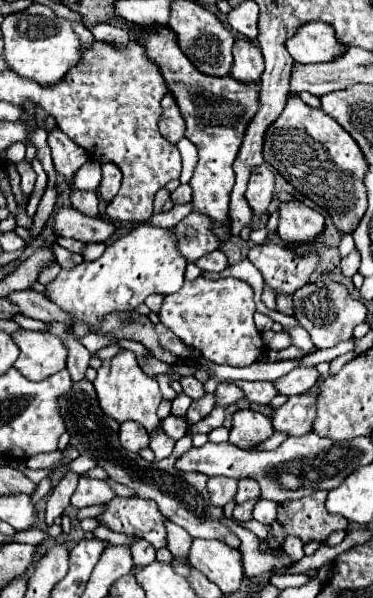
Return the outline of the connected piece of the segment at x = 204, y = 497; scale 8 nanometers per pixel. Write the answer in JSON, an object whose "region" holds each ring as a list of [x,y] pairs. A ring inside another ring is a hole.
{"region":[[[84,378],[80,382],[74,382],[70,392],[58,398],[58,408],[60,408],[60,416],[66,424],[68,434],[72,438],[76,438],[80,434],[80,440],[70,440],[70,446],[74,446],[80,454],[94,458],[96,464],[100,468],[104,468],[112,480],[132,488],[136,492],[136,496],[140,496],[140,498],[154,498],[160,512],[166,518],[170,518],[172,522],[176,522],[178,526],[182,526],[192,538],[216,538],[228,546],[240,544],[240,540],[230,530],[224,530],[224,526],[220,524],[222,508],[212,506],[208,500],[208,492],[206,492],[208,476],[204,476],[200,472],[176,470],[174,462],[176,462],[178,454],[172,454],[170,458],[150,464],[144,458],[140,458],[138,454],[132,454],[120,446],[120,438],[118,438],[120,424],[102,412],[94,384],[90,380]]]}

